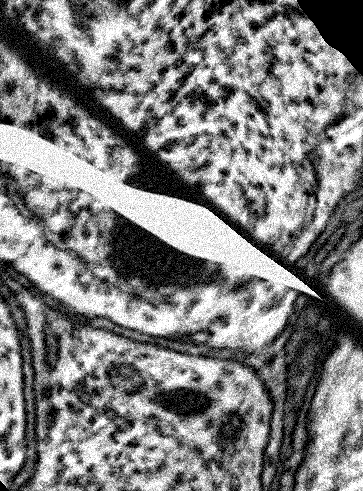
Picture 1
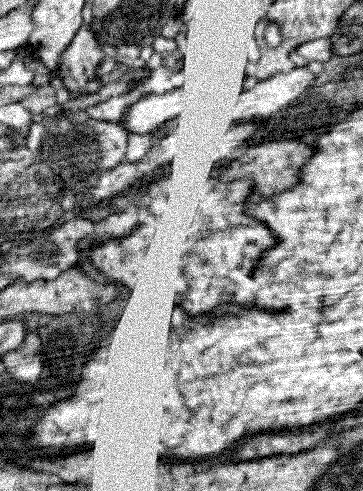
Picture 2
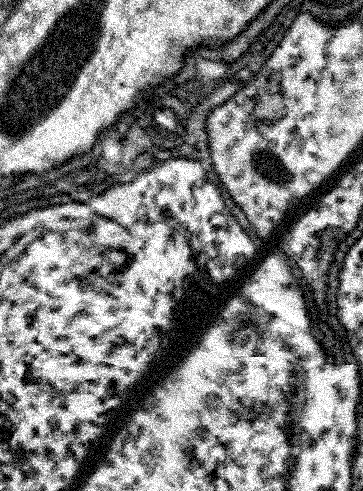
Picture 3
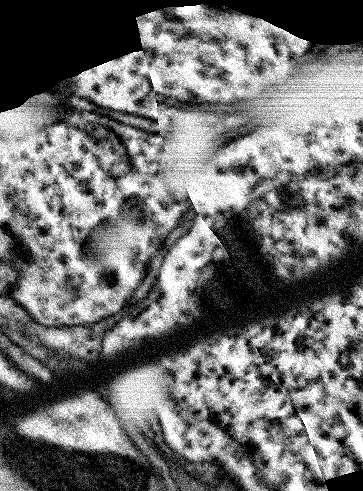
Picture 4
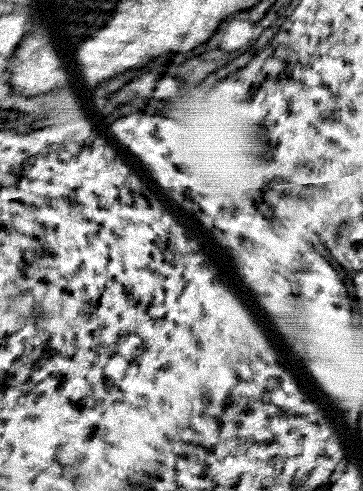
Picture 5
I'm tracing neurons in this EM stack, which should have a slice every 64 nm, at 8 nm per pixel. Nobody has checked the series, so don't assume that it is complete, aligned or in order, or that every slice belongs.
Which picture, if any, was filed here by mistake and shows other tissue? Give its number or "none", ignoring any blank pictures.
2

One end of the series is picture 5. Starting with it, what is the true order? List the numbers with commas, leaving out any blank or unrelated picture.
5, 3, 1, 4

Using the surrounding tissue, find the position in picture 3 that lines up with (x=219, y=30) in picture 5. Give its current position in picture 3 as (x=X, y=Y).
(x=185, y=59)

